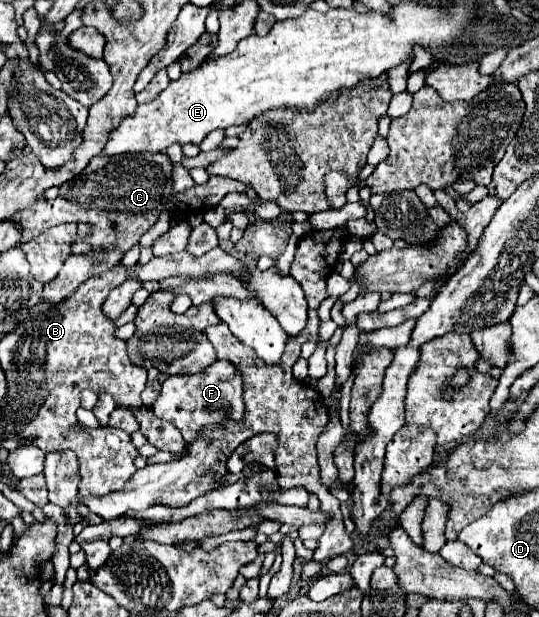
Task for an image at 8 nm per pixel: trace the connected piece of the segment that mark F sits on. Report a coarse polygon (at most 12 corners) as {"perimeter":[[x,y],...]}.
{"perimeter":[[228,362],[170,376],[154,414],[190,444],[242,420],[242,374]]}

